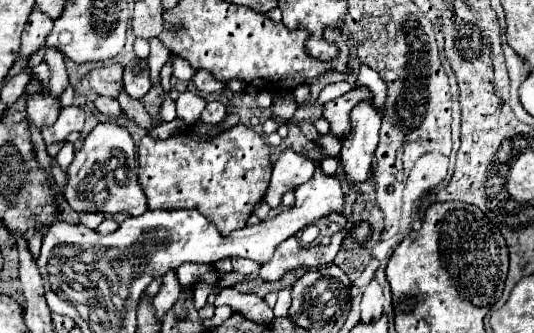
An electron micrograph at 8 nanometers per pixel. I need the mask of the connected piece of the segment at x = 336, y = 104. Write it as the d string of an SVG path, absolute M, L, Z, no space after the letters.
M359 86L359 88L353 88L351 92L335 98L335 100L329 101L323 105L323 118L329 120L331 124L331 132L339 138L345 138L349 134L349 112L351 108L361 102L361 100L371 100L373 94L369 88L365 86Z

